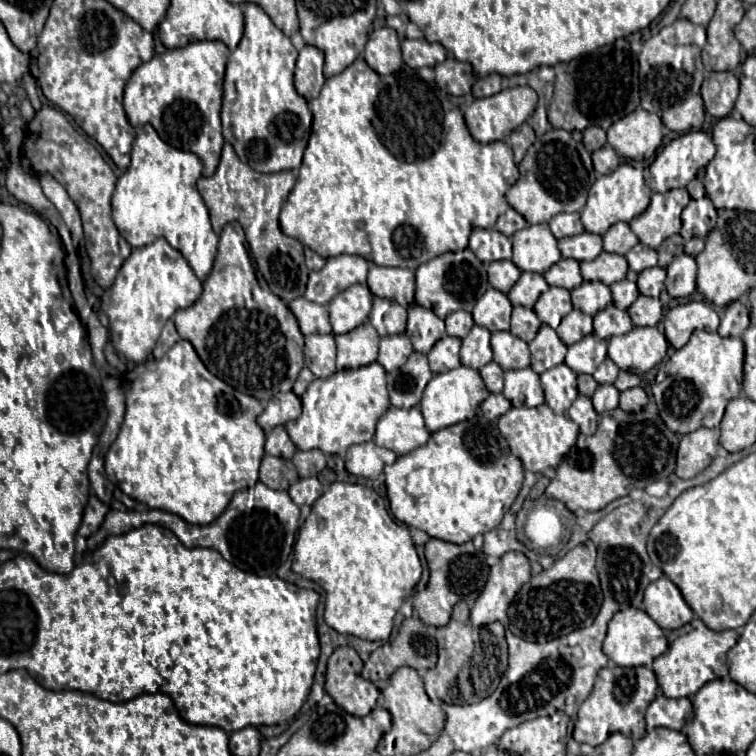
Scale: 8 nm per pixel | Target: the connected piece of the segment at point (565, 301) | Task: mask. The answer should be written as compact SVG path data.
M549 288L547 292L543 292L535 304L535 314L539 316L539 320L551 328L557 328L561 318L567 316L573 310L571 304L571 296L569 290L565 288Z

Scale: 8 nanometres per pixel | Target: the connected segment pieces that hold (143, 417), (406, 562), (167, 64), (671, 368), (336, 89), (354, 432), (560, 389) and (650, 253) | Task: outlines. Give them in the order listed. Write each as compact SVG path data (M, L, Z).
M179 340L161 360L149 360L149 364L139 364L135 370L133 370L133 380L127 384L127 392L125 392L125 418L123 418L123 424L121 424L121 430L115 438L115 442L111 444L107 456L105 456L105 472L107 472L107 478L111 482L115 482L129 498L133 500L139 500L143 504L147 504L149 508L159 508L159 510L167 510L167 512L173 512L177 516L181 516L183 520L191 522L191 524L211 524L225 508L227 504L231 502L233 494L239 492L239 490L245 490L245 488L251 488L253 484L257 483L259 478L259 467L261 464L261 458L263 458L263 444L265 444L265 432L259 428L259 424L255 422L257 416L263 412L263 404L253 398L253 396L241 396L237 394L237 390L233 390L229 384L225 384L223 380L219 380L217 376L213 376L205 364L199 360L195 348L191 346L191 342L187 340Z
M333 482L331 488L313 504L293 548L293 572L313 580L327 592L325 622L341 634L351 634L371 642L389 640L393 618L401 604L411 596L421 578L421 570L421 560L409 528L389 516L385 500L373 488L361 484Z
M193 42L183 48L173 48L163 54L153 56L149 62L141 64L129 78L125 86L125 98L123 108L129 118L129 124L133 128L151 124L161 140L171 144L173 148L193 152L203 160L203 176L213 176L223 148L223 135L221 118L221 96L223 96L223 76L225 76L225 64L229 58L229 48L223 42Z
M695 330L691 340L677 350L667 366L667 378L653 384L653 398L659 416L675 434L689 434L697 428L717 428L729 400L741 394L743 384L743 340L741 336L719 336L717 332Z
M359 56L349 68L345 68L341 74L335 74L325 80L325 88L321 88L321 94L317 98L318 108L313 110L311 136L303 154L303 164L299 170L297 184L293 186L287 202L281 208L279 224L281 230L297 238L303 246L309 246L313 252L317 252L323 258L339 256L339 254L357 254L365 260L379 264L379 266L401 266L415 270L417 266L429 262L435 256L441 256L445 252L461 252L467 248L467 238L473 232L473 228L493 228L497 218L509 208L505 200L505 192L509 186L513 186L519 178L519 170L513 162L513 152L505 142L491 142L491 144L479 144L467 130L463 114L457 106L453 106L445 94L439 94L433 90L425 80L421 80L417 74L397 72L391 78L385 78L377 72L373 72L365 60Z
M373 362L357 370L337 370L329 378L317 378L309 384L301 396L303 412L297 420L285 424L293 444L299 450L321 448L325 454L345 456L353 444L367 442L375 436L377 420L390 406L389 393L385 386L385 368Z
M559 364L541 374L541 384L545 390L545 402L557 414L565 414L573 400L579 396L577 392L577 374L567 366Z
M637 244L633 246L627 254L625 254L627 262L629 262L629 270L633 272L641 272L645 268L657 266L657 252L645 244Z

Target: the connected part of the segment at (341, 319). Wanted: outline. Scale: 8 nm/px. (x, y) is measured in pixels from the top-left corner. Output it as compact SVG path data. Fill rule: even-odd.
M353 284L329 302L333 334L345 334L361 326L371 312L373 294L363 284Z

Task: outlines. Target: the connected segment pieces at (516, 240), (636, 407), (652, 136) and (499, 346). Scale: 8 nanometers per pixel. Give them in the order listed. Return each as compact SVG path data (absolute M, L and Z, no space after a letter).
M547 224L527 226L521 232L515 232L511 240L513 240L513 262L519 270L543 274L557 260L561 260L557 238L551 234Z
M629 388L621 392L619 408L623 412L641 412L641 408L647 404L647 394L643 388Z
M643 108L633 110L607 130L607 144L623 158L645 160L655 156L663 140L663 122Z
M493 332L491 334L491 350L493 350L493 360L503 370L529 366L527 342L513 336L511 332Z

